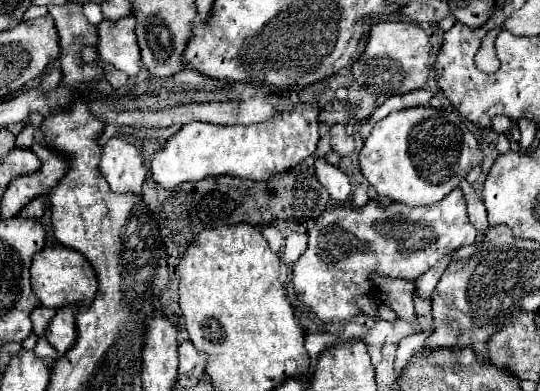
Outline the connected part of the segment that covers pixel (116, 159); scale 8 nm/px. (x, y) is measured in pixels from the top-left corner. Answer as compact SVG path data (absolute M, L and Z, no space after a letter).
M110 138L102 148L98 168L110 184L112 192L142 196L142 184L148 174L148 164L144 162L136 146L120 138Z

